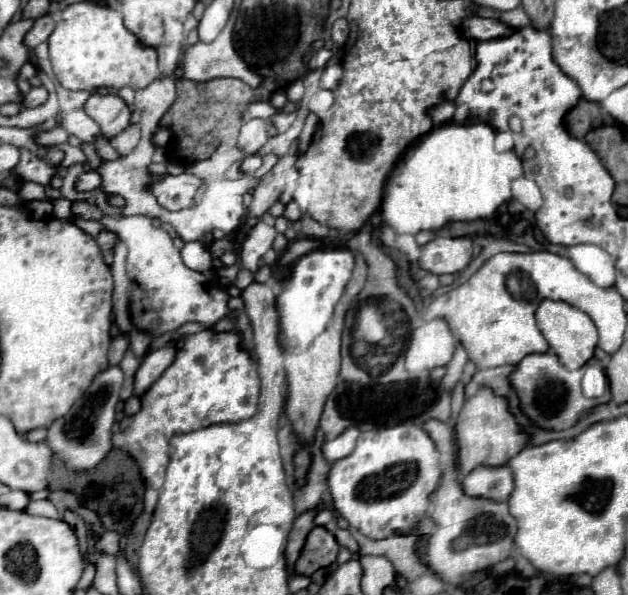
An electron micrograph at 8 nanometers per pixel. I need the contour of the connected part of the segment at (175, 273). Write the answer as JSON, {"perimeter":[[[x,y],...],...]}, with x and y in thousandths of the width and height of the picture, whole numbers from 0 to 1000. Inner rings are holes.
{"perimeter":[[[164,363],[161,376],[186,393],[188,407],[199,407],[205,430],[199,430],[199,457],[209,474],[202,491],[202,514],[212,545],[240,565],[275,558],[298,541],[317,541],[336,548],[360,531],[357,508],[365,501],[361,487],[333,487],[318,474],[311,454],[301,454],[285,437],[285,420],[275,413],[272,397],[250,380],[237,376],[234,363]]]}

